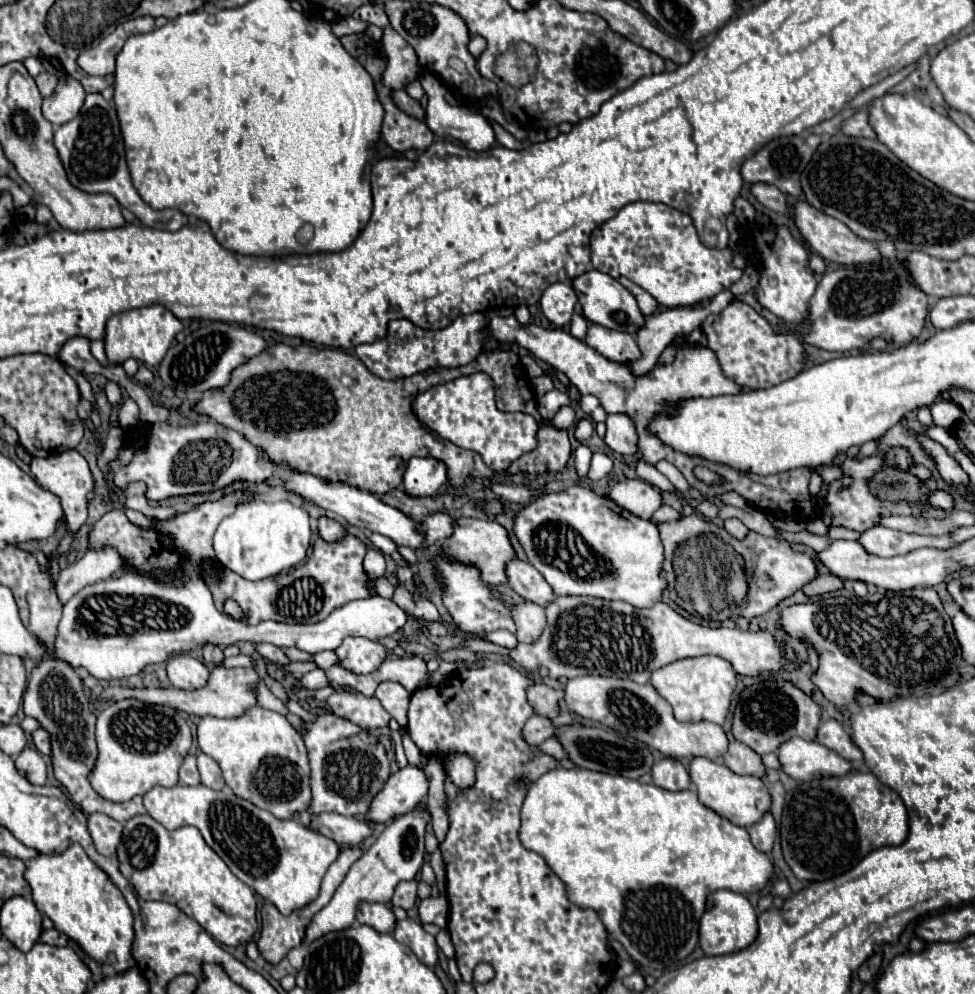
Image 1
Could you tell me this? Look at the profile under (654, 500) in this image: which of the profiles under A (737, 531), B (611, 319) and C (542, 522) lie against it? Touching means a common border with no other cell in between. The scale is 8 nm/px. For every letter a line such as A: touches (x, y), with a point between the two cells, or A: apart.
A: apart
B: apart
C: touches (624, 508)

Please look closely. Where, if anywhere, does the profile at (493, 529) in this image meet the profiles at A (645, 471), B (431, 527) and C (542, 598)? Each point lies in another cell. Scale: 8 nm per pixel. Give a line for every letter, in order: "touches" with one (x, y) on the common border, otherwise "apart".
A: apart
B: touches (449, 535)
C: touches (507, 572)

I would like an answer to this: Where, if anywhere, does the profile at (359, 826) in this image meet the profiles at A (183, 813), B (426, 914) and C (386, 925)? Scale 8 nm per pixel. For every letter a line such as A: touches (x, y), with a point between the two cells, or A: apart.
A: touches (324, 835)
B: apart
C: apart

